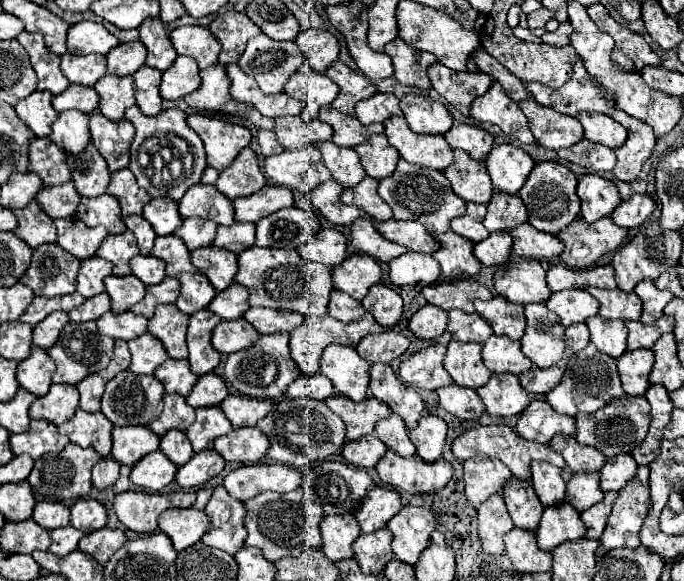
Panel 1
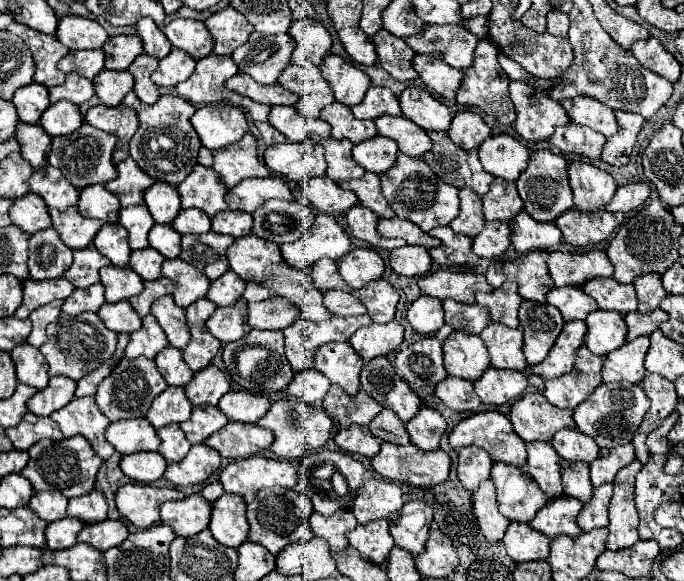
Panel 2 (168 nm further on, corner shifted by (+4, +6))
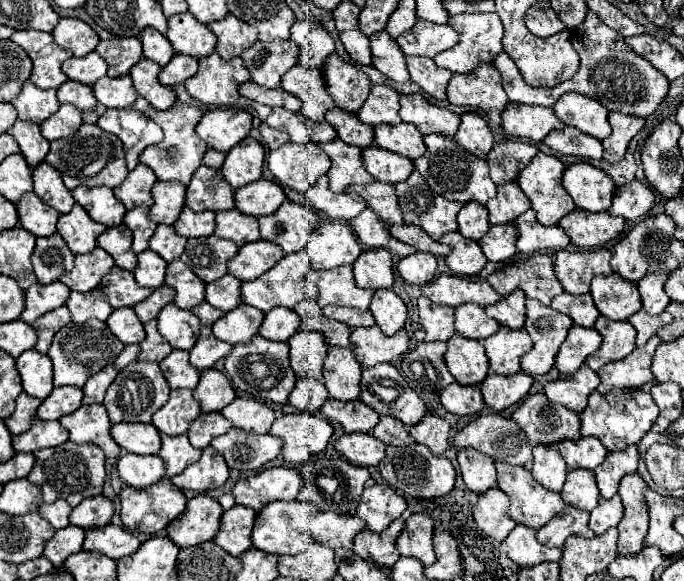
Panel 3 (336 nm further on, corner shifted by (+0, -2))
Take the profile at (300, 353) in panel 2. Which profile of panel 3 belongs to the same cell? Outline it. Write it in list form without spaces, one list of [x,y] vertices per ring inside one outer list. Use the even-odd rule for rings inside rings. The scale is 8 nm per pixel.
[[[309,330],[309,332],[295,332],[289,338],[291,346],[291,368],[299,378],[317,378],[323,380],[321,368],[323,360],[327,356],[329,344],[325,342],[325,336],[321,332]]]

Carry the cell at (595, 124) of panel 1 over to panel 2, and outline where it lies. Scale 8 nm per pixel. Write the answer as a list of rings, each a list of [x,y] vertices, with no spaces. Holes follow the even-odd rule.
[[[575,96],[575,98],[563,100],[561,106],[565,108],[567,116],[575,124],[589,126],[589,128],[601,132],[603,136],[613,136],[617,132],[617,120],[615,120],[613,110],[595,98]]]

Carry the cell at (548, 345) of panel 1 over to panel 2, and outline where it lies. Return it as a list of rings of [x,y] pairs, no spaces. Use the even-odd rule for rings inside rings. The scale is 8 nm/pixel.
[[[523,300],[519,308],[519,320],[523,330],[523,354],[529,366],[539,364],[547,358],[551,346],[555,344],[561,328],[563,318],[561,312],[555,310],[555,306],[533,300]]]

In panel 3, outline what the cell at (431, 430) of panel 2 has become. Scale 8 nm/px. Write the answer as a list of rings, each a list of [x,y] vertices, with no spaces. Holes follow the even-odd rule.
[[[425,414],[419,424],[415,424],[409,432],[415,442],[427,446],[435,456],[441,456],[449,446],[449,424],[433,414]]]

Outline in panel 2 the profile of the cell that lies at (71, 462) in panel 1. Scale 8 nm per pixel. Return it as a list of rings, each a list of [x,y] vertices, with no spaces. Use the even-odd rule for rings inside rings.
[[[71,436],[63,440],[41,440],[29,448],[29,462],[23,468],[23,476],[33,484],[35,492],[61,492],[65,498],[83,496],[93,490],[95,476],[99,472],[101,458],[93,452],[91,444],[83,436]]]

